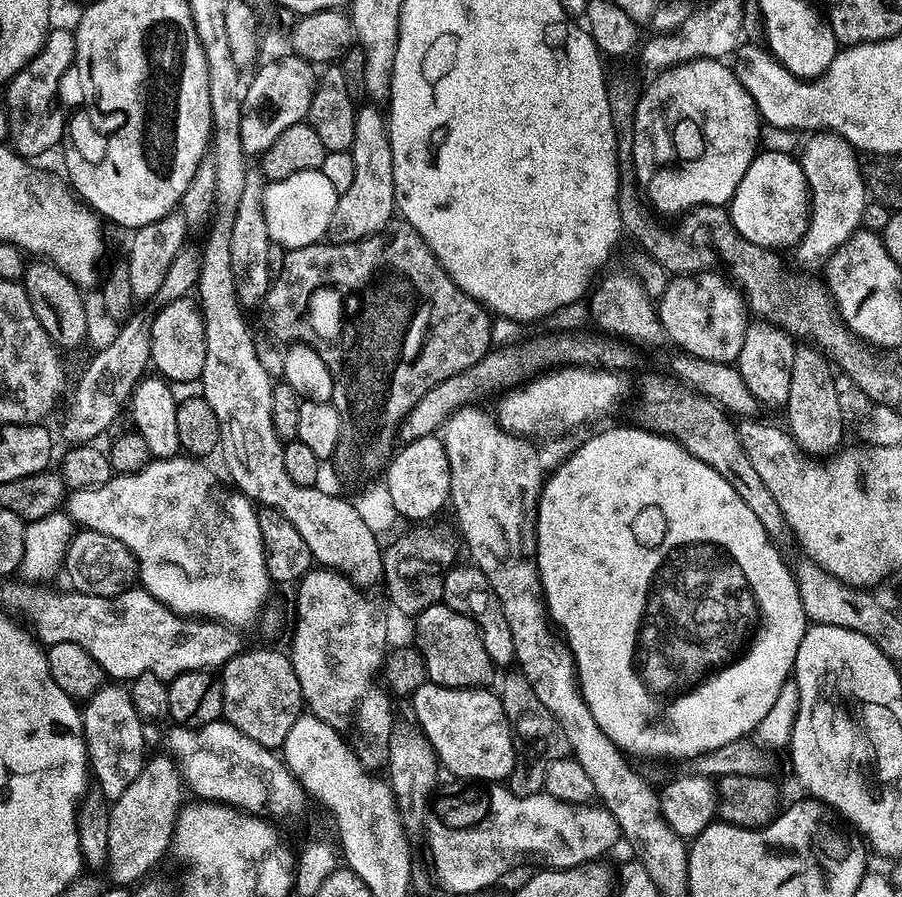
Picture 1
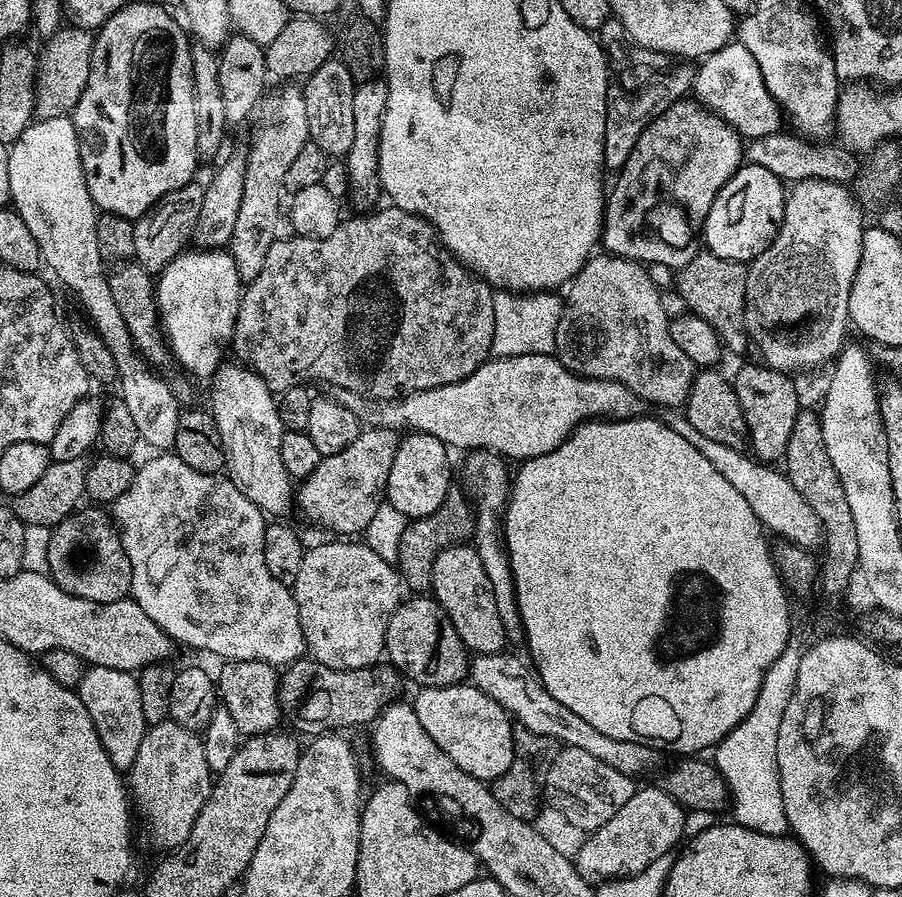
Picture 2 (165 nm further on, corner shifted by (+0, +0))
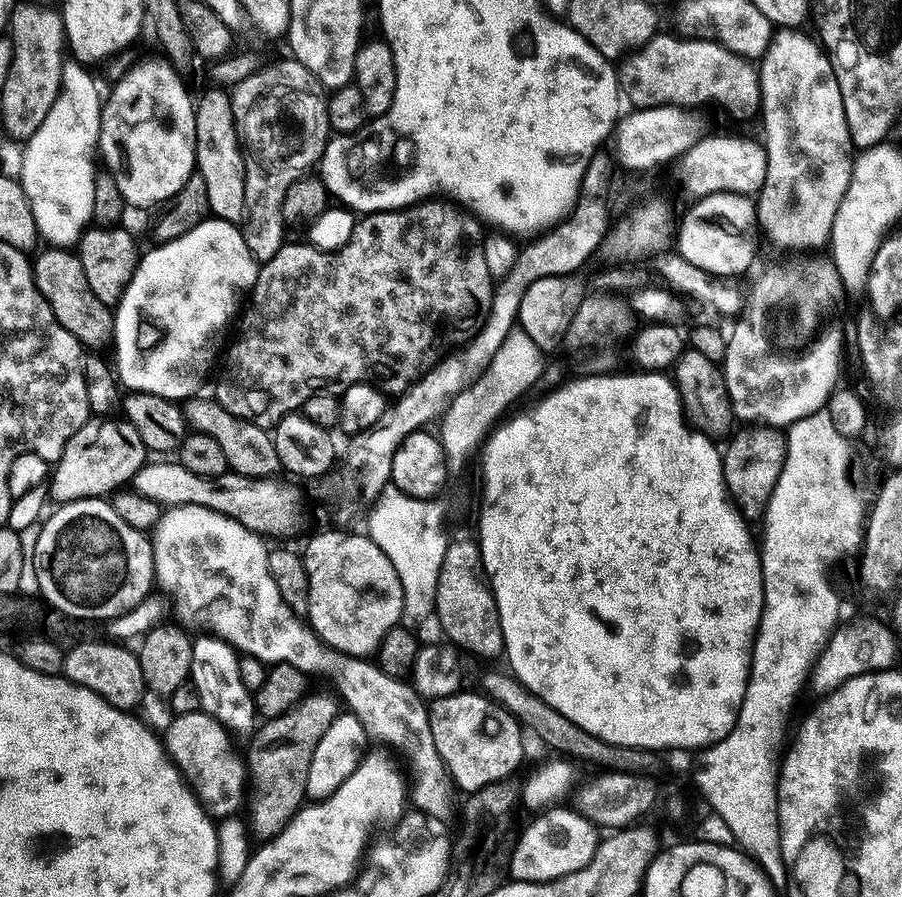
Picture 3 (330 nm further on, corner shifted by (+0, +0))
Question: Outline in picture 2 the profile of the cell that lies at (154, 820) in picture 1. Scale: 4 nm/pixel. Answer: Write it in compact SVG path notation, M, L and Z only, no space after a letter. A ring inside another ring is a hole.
M170 718L160 724L149 727L142 738L142 746L138 746L138 758L134 758L130 769L130 796L138 807L144 811L144 824L152 835L152 840L163 850L171 850L180 844L187 844L190 830L198 827L198 821L204 812L204 804L208 801L214 787L214 773L208 768L204 741L197 733L178 726Z

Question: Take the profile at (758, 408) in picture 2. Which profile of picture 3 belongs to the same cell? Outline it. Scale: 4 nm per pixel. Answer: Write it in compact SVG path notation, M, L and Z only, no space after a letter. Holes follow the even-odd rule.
M756 426L752 432L752 440L727 441L728 449L722 452L724 461L724 487L732 497L741 516L749 522L759 521L763 517L768 499L772 496L774 486L778 482L778 474L782 474L782 466L786 462L788 441L781 429L773 426Z

